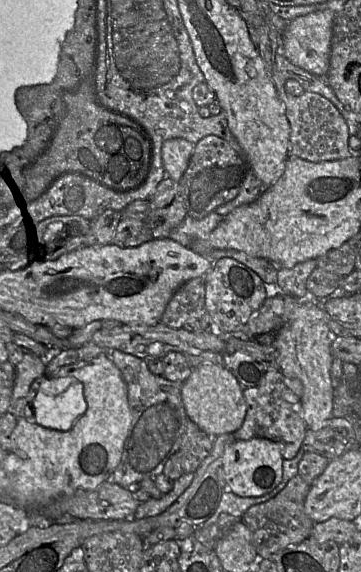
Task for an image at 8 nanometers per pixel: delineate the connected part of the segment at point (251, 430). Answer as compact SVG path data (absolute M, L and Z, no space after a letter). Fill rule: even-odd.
M279 369L268 370L259 386L243 389L247 409L241 427L233 433L235 439L263 438L280 443L283 458L293 459L302 446L307 430L301 406L302 392L299 381L285 377Z

